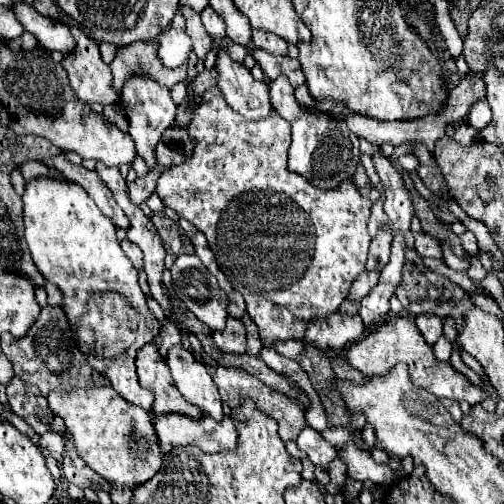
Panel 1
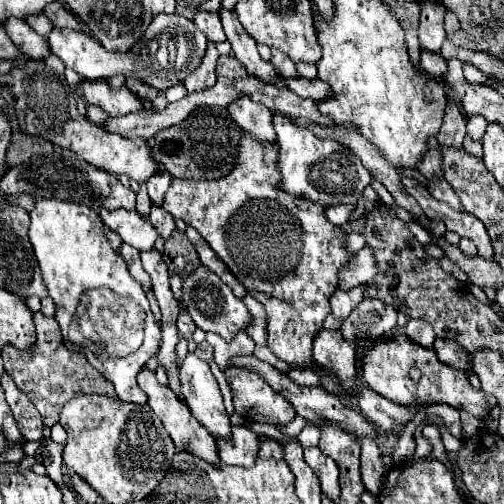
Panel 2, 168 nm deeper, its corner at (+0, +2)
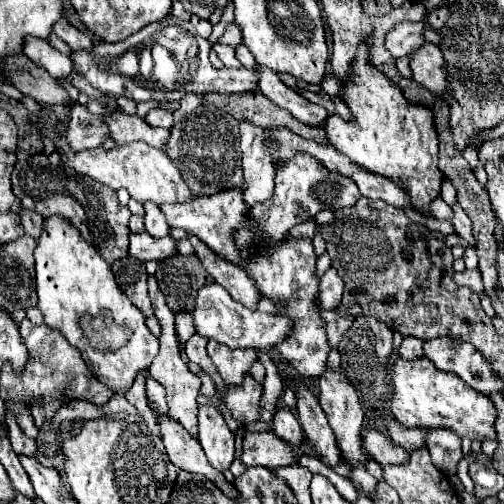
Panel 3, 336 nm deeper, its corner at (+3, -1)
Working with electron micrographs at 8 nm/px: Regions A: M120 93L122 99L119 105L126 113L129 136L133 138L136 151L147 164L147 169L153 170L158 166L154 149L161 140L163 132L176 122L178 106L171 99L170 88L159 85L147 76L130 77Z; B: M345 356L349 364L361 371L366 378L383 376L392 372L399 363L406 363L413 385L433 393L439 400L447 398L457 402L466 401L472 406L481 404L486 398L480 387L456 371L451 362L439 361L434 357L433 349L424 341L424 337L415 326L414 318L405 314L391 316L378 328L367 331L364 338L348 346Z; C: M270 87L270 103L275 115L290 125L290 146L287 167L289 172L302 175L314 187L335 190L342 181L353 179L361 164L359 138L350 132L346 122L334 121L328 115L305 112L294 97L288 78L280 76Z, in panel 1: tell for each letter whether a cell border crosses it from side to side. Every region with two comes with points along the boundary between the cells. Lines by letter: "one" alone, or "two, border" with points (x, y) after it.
A: one
B: one
C: one

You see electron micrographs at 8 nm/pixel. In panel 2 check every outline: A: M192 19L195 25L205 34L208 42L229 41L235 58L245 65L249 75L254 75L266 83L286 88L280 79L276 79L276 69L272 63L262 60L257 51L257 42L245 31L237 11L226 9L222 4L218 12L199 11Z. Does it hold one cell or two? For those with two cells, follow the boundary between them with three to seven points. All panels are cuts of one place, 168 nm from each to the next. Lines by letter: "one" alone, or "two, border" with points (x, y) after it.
A: two, border (218, 12), (221, 26), (226, 40)

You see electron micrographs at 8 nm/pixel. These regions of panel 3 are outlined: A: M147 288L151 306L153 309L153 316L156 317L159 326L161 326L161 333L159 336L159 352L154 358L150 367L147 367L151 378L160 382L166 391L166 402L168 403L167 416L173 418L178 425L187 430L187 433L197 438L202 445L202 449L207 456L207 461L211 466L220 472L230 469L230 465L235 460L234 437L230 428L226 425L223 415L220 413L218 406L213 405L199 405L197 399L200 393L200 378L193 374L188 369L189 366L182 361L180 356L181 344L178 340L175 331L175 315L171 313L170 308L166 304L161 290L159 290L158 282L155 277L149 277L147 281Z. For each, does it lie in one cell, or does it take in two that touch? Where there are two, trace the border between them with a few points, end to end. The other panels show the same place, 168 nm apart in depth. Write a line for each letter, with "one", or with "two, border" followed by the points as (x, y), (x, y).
A: two, border (199, 405), (196, 417), (198, 423), (197, 437)

